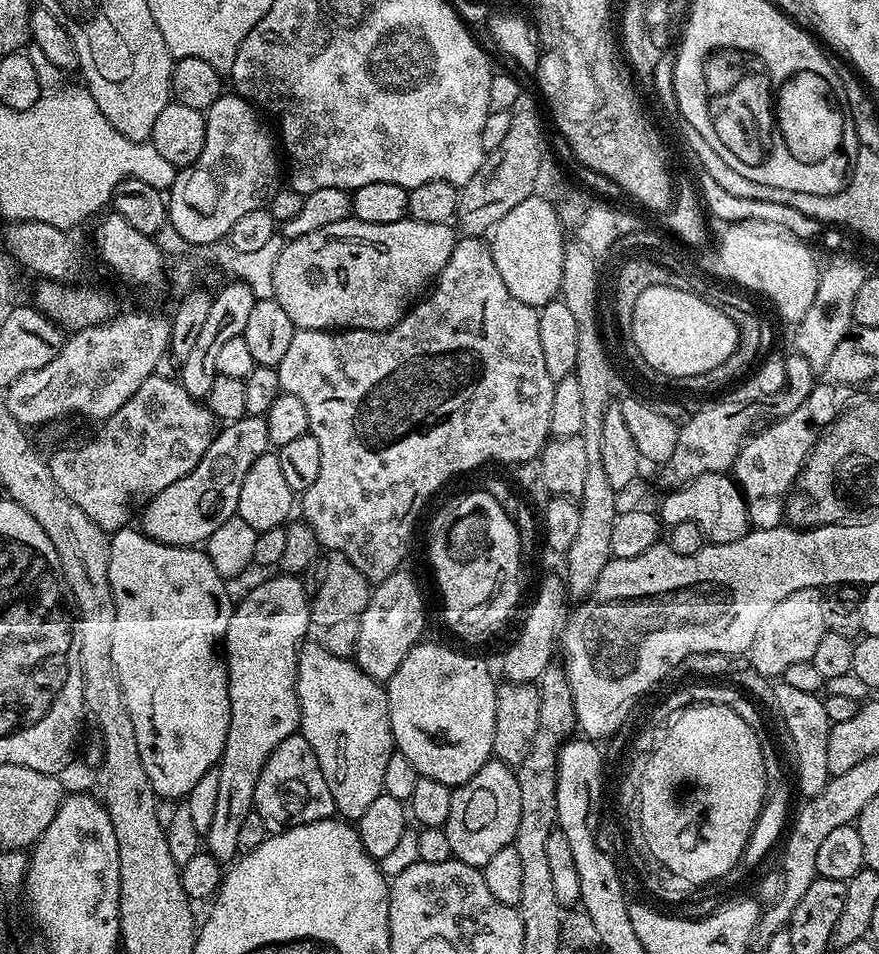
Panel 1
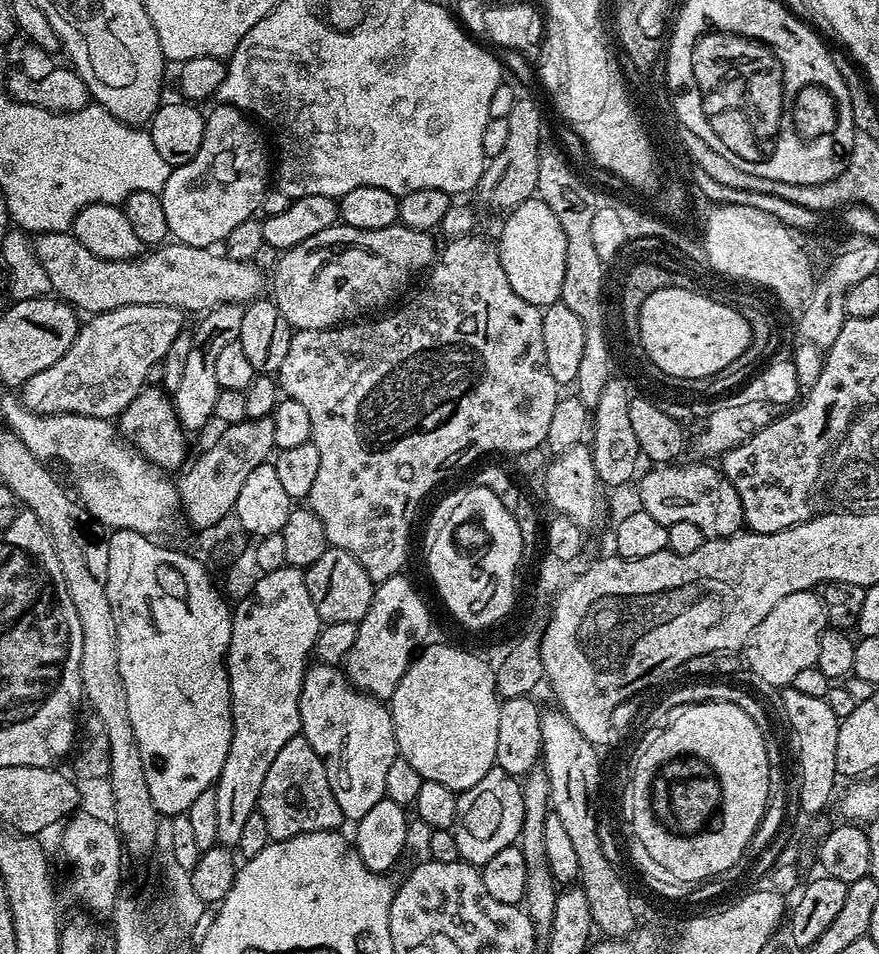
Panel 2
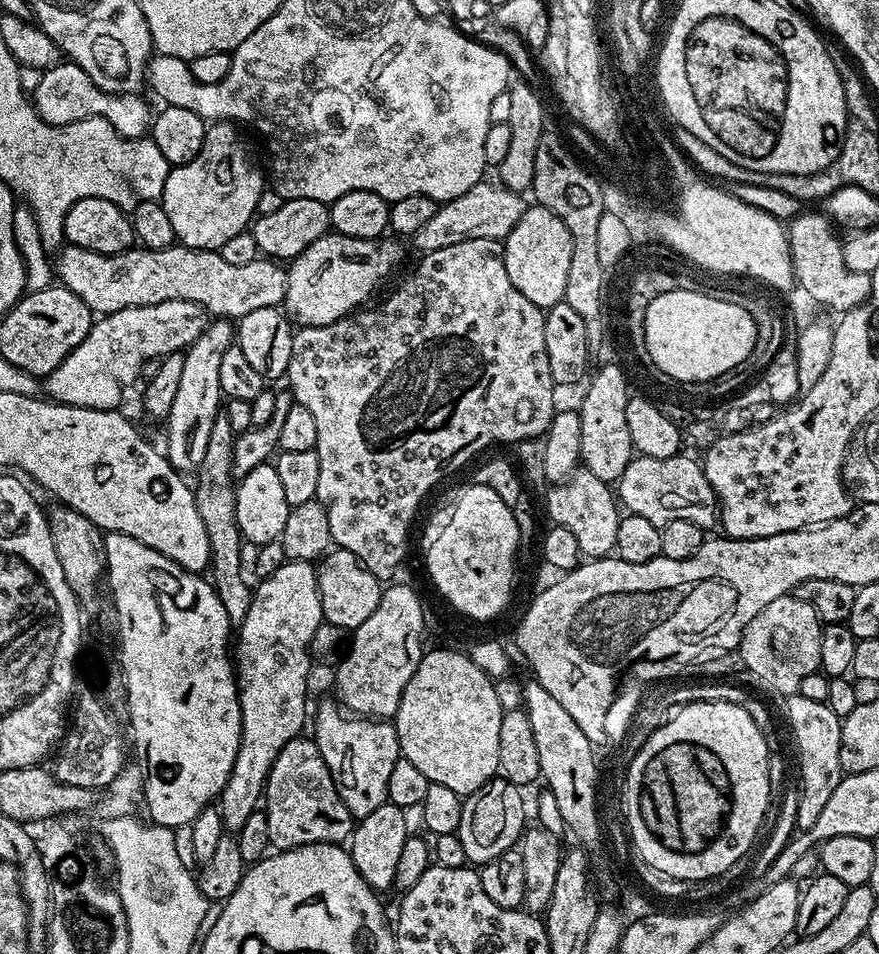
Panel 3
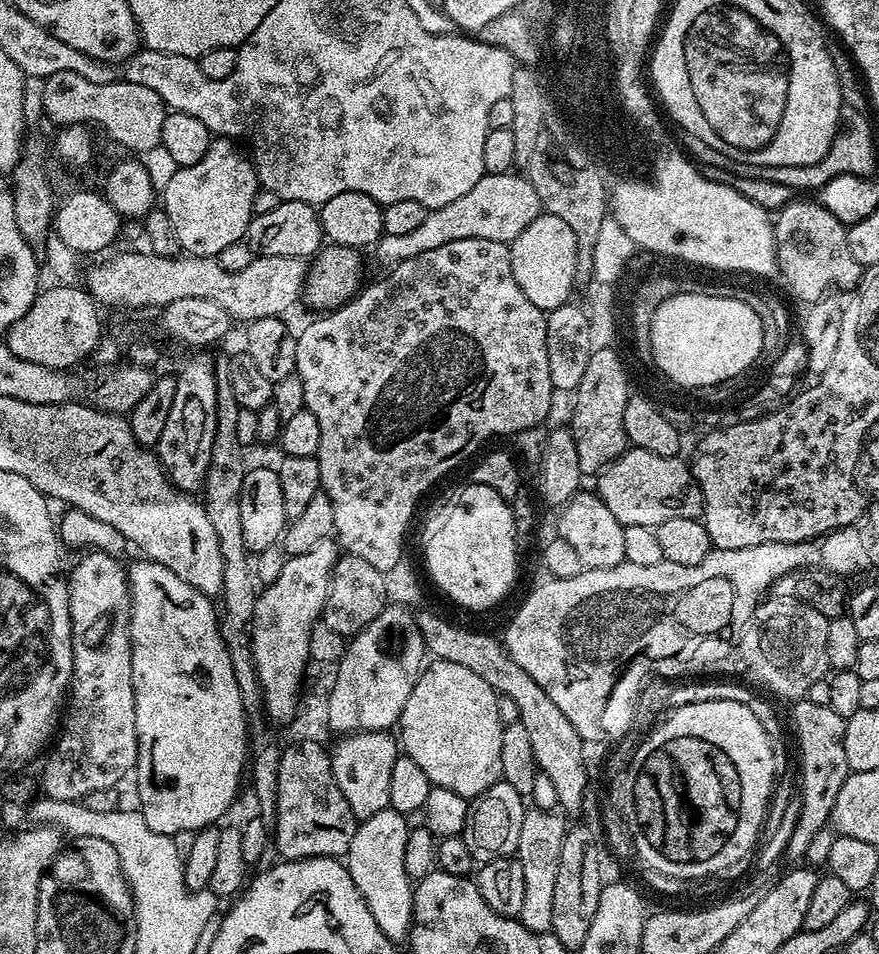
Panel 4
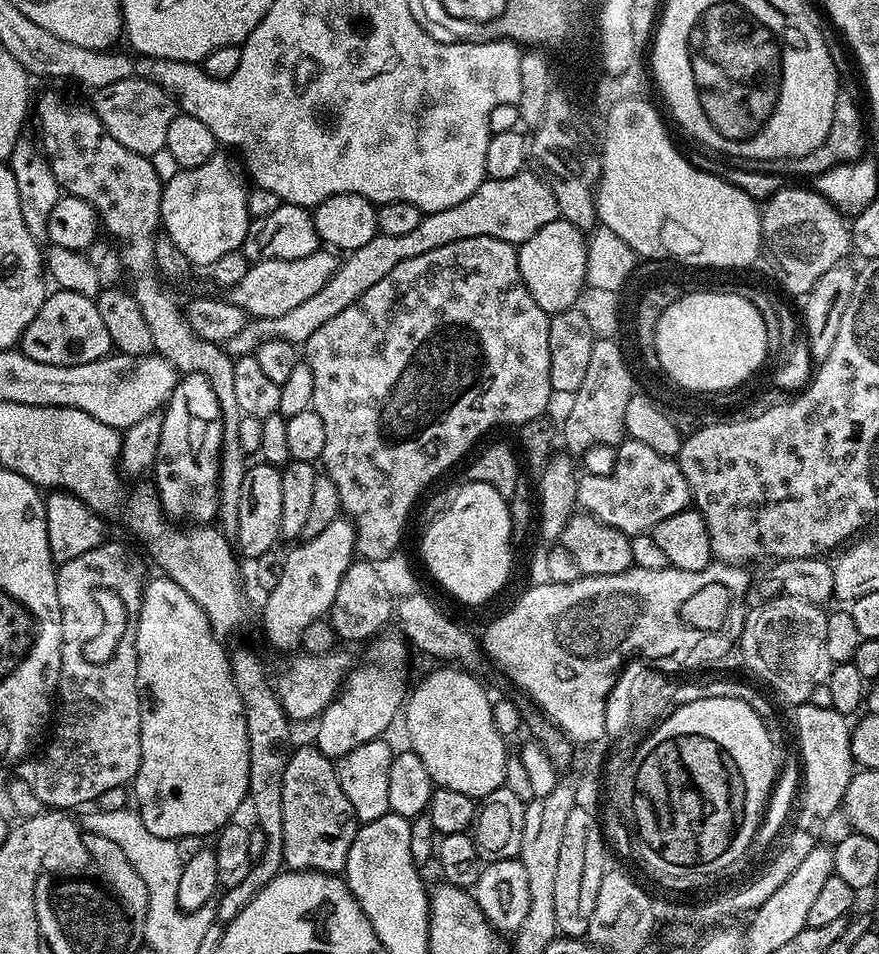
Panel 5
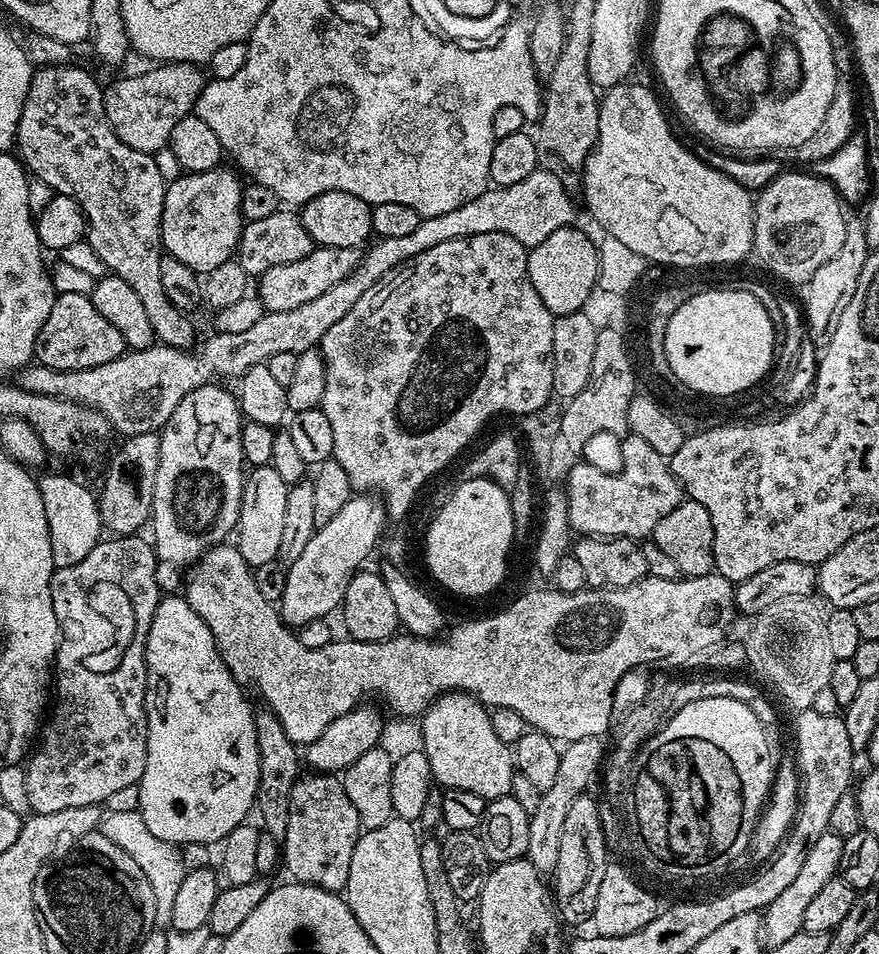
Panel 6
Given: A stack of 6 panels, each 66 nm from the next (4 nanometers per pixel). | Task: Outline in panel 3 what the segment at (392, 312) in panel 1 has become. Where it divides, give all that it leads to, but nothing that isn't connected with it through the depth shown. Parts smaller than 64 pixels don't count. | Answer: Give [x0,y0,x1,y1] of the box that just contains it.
[283,231,404,326]

